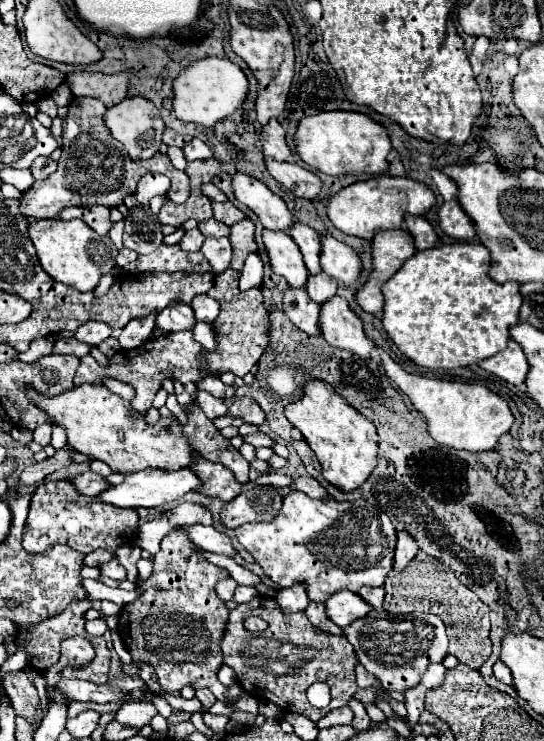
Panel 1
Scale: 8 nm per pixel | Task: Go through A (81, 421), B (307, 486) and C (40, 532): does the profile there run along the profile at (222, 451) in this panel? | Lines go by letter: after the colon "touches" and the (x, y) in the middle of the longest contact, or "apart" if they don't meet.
A: touches (186, 437)
B: apart
C: apart

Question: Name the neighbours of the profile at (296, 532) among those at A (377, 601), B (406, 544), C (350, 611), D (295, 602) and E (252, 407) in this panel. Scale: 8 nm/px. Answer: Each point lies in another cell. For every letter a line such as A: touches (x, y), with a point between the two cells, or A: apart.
A: touches (368, 586)
B: touches (394, 552)
C: touches (340, 590)
D: touches (294, 584)
E: apart

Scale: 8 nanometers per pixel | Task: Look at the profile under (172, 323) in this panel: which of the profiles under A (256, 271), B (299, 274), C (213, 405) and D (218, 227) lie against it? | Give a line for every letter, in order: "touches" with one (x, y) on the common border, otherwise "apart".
A: apart
B: apart
C: apart
D: apart

